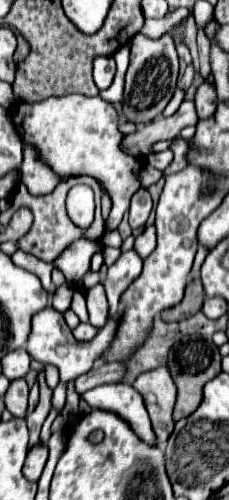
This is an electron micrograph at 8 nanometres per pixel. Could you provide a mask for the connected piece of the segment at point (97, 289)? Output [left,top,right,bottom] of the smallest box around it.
[84,284,108,328]

